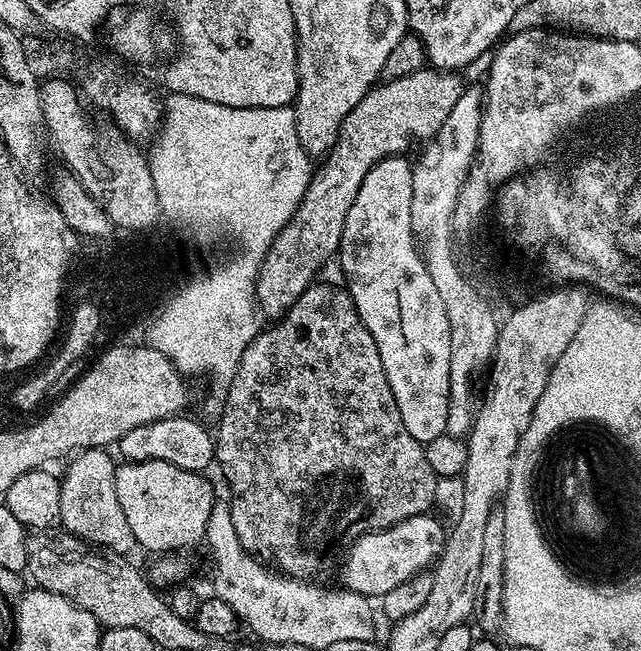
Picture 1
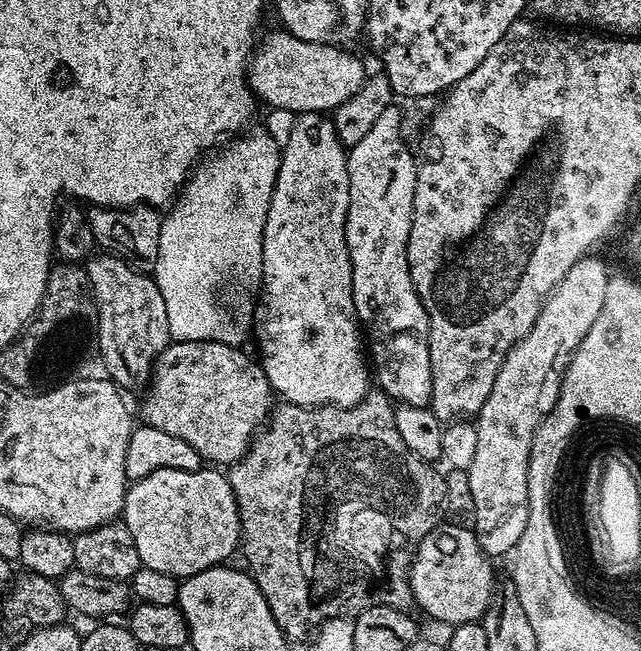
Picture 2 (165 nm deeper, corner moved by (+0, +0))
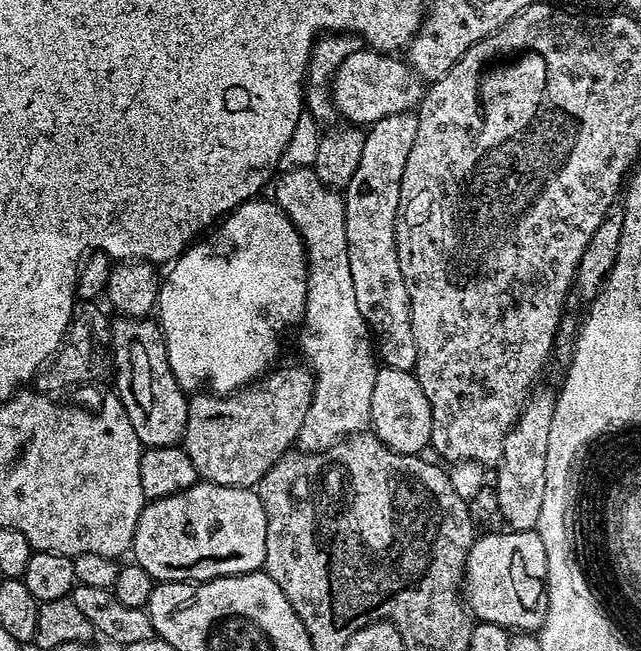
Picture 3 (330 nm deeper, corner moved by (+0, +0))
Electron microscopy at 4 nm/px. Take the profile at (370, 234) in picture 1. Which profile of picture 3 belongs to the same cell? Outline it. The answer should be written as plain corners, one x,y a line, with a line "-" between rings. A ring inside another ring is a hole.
415,111
390,114
374,122
364,137
362,162
358,162
354,178
350,178
342,192
350,278
354,278
354,298
358,301
358,310
374,337
374,348
383,367
407,372
416,367
416,347
410,298
398,266
396,215
402,170
406,170
406,154
410,154
410,146
414,146
414,134
418,134

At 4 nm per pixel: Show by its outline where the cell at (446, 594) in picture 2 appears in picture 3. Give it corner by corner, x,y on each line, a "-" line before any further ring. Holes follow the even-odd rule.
488,530
477,535
468,547
468,561
464,563
462,577
462,595
464,603
477,621
486,624
497,624
516,632
539,633
544,625
548,609
548,593
544,587
546,582
546,548
542,546
542,538
534,530
526,532
494,532

